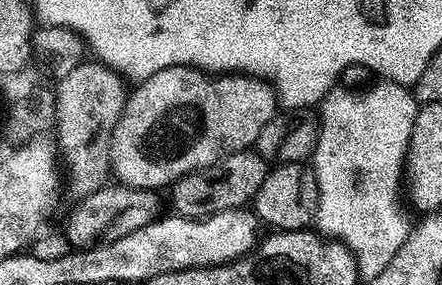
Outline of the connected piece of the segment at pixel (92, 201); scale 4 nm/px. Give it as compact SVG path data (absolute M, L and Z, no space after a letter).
M107 183L94 194L83 196L66 217L64 234L71 250L107 245L116 239L124 239L124 235L132 235L132 231L140 231L140 227L148 227L148 223L160 216L158 196L155 190L137 189L121 183Z

